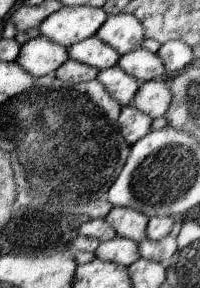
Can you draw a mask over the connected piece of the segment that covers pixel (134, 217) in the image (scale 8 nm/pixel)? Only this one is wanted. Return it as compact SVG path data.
M114 206L104 219L119 237L134 240L137 244L147 238L146 230L150 218L138 210Z

